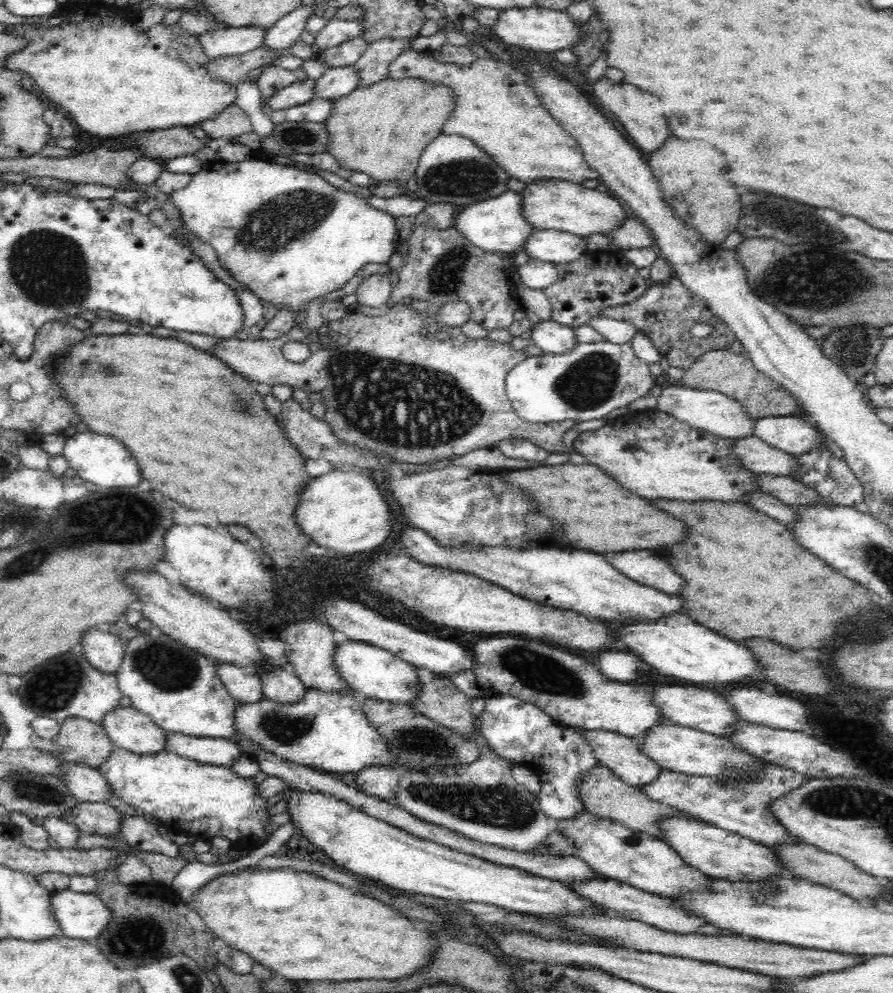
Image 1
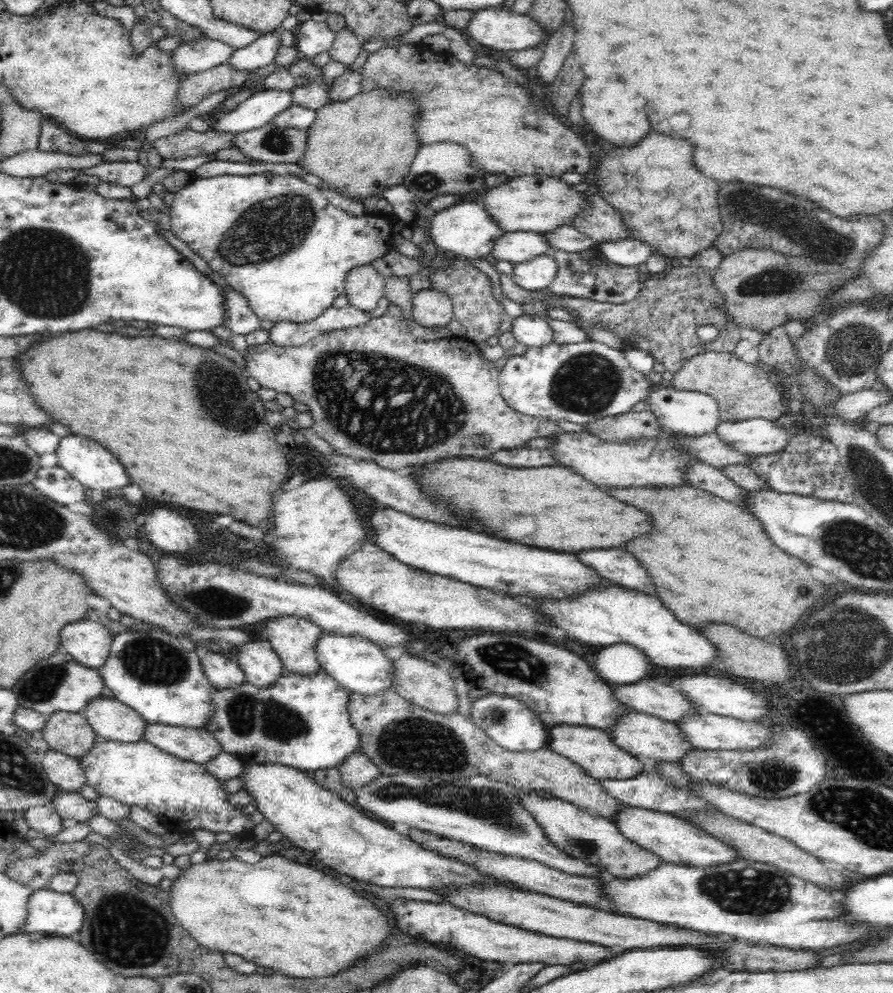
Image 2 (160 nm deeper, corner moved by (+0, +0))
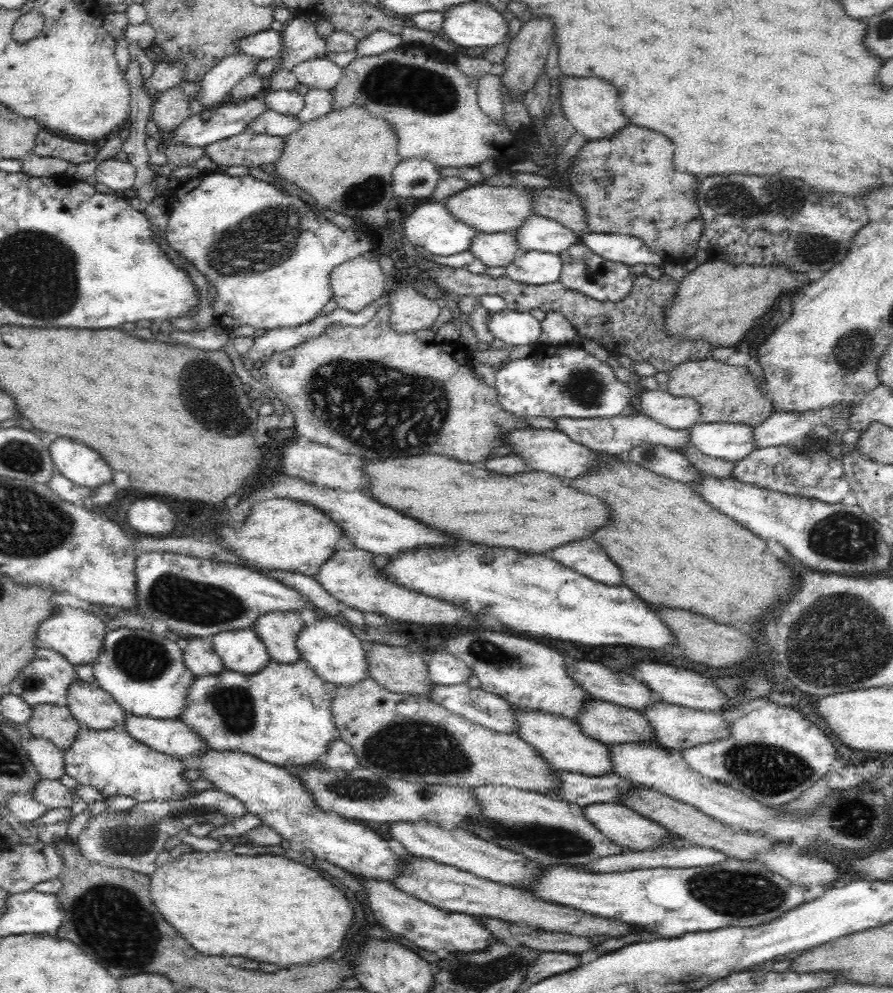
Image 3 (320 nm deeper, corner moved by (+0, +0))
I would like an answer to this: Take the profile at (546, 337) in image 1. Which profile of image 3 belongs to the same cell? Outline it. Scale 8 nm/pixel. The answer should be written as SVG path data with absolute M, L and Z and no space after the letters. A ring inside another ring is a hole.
M506 307L490 313L486 325L494 339L498 338L510 346L536 344L541 335L541 322L534 319L529 312L512 311Z

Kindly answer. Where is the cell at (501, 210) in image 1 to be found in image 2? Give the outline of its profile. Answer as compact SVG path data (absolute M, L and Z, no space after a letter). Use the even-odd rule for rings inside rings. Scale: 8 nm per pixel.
M461 200L455 205L434 212L428 222L426 244L431 248L453 256L487 258L492 246L505 234L505 230L489 216L478 203Z

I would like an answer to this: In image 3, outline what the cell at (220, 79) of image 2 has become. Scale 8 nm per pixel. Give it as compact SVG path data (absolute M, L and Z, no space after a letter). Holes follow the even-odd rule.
M198 81L191 83L182 82L182 92L177 87L172 87L159 94L153 104L152 121L164 137L174 131L186 118L189 118L190 100L197 98L199 92Z

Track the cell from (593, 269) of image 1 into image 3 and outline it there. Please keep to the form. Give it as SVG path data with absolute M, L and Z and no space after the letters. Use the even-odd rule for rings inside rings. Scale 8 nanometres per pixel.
M581 242L572 244L566 248L564 252L560 252L559 257L563 262L559 281L562 282L566 288L581 292L600 302L604 302L604 300L608 302L618 302L618 300L622 300L622 298L628 294L628 290L630 290L630 286L632 286L632 280L636 278L636 275L630 271L629 266L604 260L604 258L594 254L592 250Z

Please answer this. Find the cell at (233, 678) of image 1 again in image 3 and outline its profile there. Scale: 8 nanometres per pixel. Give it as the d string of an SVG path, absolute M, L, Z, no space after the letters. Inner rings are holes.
M213 636L181 638L181 648L186 668L194 676L218 674L225 666L213 648Z

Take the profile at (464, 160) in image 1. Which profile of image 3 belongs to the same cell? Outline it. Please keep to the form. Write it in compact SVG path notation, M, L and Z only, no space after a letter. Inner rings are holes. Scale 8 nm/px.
M428 158L401 161L391 175L396 199L426 198L434 192L440 179L439 168Z

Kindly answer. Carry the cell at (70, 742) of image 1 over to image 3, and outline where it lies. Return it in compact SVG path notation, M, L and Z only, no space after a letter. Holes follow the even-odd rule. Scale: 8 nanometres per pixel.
M64 701L37 704L26 723L31 736L49 740L61 751L72 746L80 728Z

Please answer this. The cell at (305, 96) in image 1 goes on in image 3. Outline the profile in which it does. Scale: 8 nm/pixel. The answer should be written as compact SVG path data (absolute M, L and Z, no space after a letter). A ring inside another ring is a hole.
M262 94L251 97L251 100L242 102L242 104L229 101L216 110L203 110L200 114L189 116L174 131L164 136L160 148L163 149L163 145L203 148L220 140L241 134L246 126L252 123L252 120L255 120L258 115L262 115L267 110L261 98L263 98Z

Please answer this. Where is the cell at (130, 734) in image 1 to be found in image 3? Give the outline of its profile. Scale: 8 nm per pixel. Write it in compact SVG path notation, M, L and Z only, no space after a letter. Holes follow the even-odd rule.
M77 678L69 687L68 698L63 701L80 728L124 729L126 714L112 695L101 689L96 682Z

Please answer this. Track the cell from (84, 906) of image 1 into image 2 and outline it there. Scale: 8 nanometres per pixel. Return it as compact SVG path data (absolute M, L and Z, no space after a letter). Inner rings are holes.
M48 888L33 891L29 898L29 914L22 933L70 936L85 922L85 909L70 893L54 892Z

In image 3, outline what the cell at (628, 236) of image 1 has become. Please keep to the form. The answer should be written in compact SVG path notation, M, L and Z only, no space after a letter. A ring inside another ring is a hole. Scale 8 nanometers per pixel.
M533 188L533 214L555 220L574 233L584 234L587 230L584 209L571 190Z

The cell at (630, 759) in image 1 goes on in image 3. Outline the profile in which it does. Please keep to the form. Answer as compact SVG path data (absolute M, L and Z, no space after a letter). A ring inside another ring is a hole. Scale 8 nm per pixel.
M513 705L510 707L514 708L514 712L517 713L519 737L529 745L533 745L553 769L586 776L602 776L612 772L613 761L609 756L609 748L601 741L586 736L573 720L563 718L562 715L530 711L528 708Z

